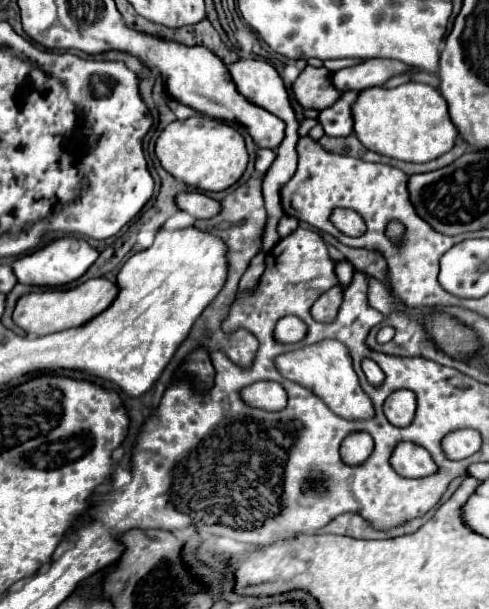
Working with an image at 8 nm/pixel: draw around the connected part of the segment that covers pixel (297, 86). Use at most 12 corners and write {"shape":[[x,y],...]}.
{"shape":[[306,66],[292,90],[304,108],[330,108],[344,94],[332,74]]}

